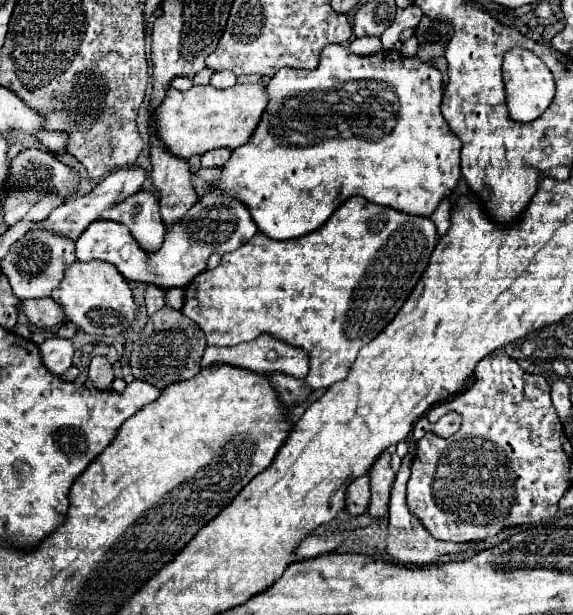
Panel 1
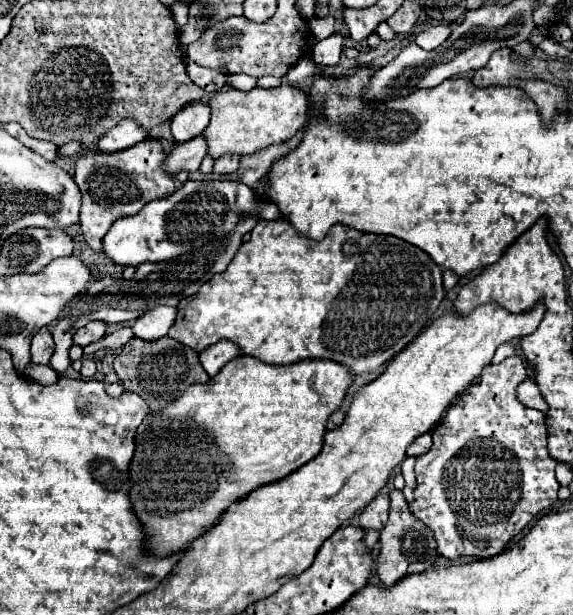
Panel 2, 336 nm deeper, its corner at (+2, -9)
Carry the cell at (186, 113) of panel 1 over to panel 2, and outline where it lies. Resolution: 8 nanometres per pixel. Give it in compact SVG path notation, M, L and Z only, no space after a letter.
M283 81L283 85L273 89L255 87L247 93L237 89L221 91L217 93L217 97L209 101L209 107L211 107L211 123L203 131L203 135L209 145L209 155L217 159L225 153L239 153L239 155L257 153L269 145L291 139L307 121L309 97L303 89Z

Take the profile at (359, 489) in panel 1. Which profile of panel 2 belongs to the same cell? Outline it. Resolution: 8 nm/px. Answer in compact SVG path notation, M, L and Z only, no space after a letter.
M379 493L359 515L359 523L363 529L383 529L387 519L389 519L389 495L383 493Z

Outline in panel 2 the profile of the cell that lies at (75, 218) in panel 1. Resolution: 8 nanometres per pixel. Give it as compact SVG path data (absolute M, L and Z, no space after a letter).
M203 135L187 141L187 143L179 143L175 145L175 149L167 155L167 161L165 161L165 167L167 167L167 173L173 173L177 175L181 169L183 171L197 171L201 161L205 159L207 155L207 141Z

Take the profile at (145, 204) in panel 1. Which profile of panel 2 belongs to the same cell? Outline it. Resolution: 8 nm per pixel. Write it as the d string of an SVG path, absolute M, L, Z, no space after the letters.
M145 139L115 153L103 153L99 149L81 151L75 163L73 179L83 195L79 225L87 245L93 251L103 253L103 237L113 221L119 217L135 215L151 199L161 199L175 191L175 177L163 169L165 157L167 151L157 139Z

